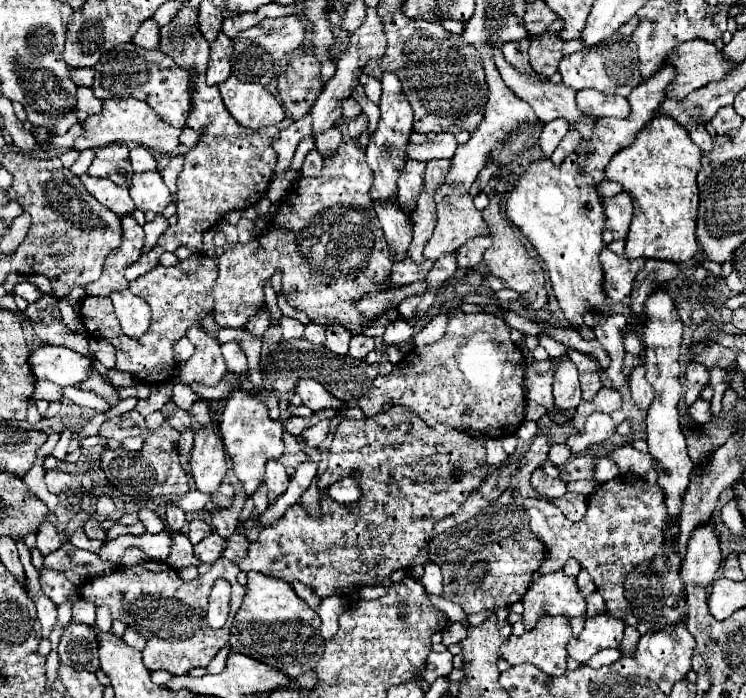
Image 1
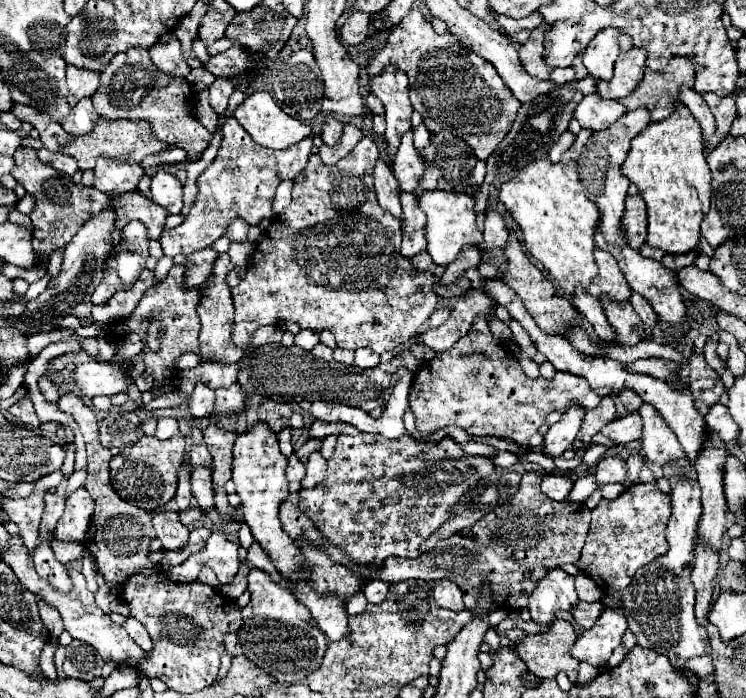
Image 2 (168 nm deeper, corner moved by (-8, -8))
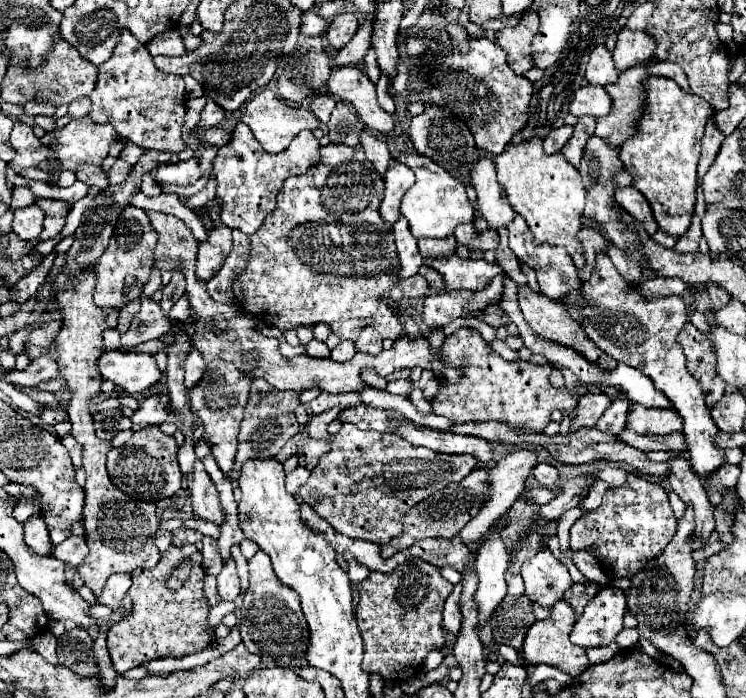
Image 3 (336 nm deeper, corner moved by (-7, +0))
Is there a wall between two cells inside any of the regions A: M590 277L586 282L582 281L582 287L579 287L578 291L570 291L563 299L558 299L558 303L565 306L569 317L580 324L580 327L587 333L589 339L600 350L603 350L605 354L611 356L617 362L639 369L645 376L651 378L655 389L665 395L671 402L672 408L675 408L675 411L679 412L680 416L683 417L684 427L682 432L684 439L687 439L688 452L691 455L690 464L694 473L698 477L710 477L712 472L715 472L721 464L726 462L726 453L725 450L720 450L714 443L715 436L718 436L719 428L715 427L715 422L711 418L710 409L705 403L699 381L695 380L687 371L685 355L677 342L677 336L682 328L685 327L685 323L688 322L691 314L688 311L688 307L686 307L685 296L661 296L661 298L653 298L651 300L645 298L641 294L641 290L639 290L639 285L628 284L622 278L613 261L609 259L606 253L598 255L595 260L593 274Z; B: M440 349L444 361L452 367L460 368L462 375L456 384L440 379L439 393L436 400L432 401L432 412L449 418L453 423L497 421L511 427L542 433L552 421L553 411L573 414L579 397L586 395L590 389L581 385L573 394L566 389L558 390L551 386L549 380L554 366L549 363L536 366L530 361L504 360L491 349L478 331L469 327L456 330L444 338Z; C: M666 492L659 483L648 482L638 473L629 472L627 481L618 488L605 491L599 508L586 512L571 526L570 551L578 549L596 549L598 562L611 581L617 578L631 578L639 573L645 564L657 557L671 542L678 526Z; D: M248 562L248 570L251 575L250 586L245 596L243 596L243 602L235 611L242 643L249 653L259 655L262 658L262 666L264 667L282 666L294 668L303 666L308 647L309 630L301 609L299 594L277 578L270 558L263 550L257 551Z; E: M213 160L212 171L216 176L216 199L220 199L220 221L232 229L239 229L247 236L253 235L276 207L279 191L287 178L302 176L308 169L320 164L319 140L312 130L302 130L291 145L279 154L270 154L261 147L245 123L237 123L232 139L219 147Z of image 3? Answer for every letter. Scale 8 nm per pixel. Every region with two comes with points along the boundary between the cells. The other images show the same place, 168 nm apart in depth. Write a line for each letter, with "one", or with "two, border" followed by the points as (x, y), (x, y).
A: one
B: one
C: one
D: one
E: one

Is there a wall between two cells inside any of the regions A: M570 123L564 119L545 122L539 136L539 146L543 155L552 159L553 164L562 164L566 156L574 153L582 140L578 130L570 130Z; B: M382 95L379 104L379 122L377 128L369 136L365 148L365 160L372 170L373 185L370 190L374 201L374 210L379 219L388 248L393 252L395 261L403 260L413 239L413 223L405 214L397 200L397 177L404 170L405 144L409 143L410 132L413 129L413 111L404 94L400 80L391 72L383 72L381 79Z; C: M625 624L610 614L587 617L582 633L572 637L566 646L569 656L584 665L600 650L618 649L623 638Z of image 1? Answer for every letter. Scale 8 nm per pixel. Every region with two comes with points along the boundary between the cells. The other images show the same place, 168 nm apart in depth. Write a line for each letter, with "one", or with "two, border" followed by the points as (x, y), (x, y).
A: two, border (568, 128), (566, 134), (558, 142), (549, 157)
B: two, border (374, 202), (376, 200), (388, 199), (400, 208)
C: one

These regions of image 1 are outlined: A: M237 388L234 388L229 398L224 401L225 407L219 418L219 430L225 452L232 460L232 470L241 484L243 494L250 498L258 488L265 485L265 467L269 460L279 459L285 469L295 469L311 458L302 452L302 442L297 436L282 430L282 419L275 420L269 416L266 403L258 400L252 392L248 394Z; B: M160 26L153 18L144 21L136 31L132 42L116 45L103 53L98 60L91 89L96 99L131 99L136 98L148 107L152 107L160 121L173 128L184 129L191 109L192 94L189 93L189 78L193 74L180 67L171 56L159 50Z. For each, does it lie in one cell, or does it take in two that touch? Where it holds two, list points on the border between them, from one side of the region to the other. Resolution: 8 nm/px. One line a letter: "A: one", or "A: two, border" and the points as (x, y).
A: two, border (285, 432), (281, 438), (283, 451), (278, 458)
B: two, border (132, 41), (146, 49), (158, 49)

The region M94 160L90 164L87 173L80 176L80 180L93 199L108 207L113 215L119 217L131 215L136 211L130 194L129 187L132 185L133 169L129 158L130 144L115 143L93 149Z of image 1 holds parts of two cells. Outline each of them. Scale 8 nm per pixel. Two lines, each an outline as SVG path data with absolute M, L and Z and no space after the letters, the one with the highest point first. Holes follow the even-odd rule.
M108 144L93 151L96 155L88 168L89 176L131 187L134 172L129 158L130 144Z
M88 173L81 175L80 180L93 199L108 207L113 215L121 217L136 211L136 205L129 194L129 186L118 185L104 178L95 178Z

